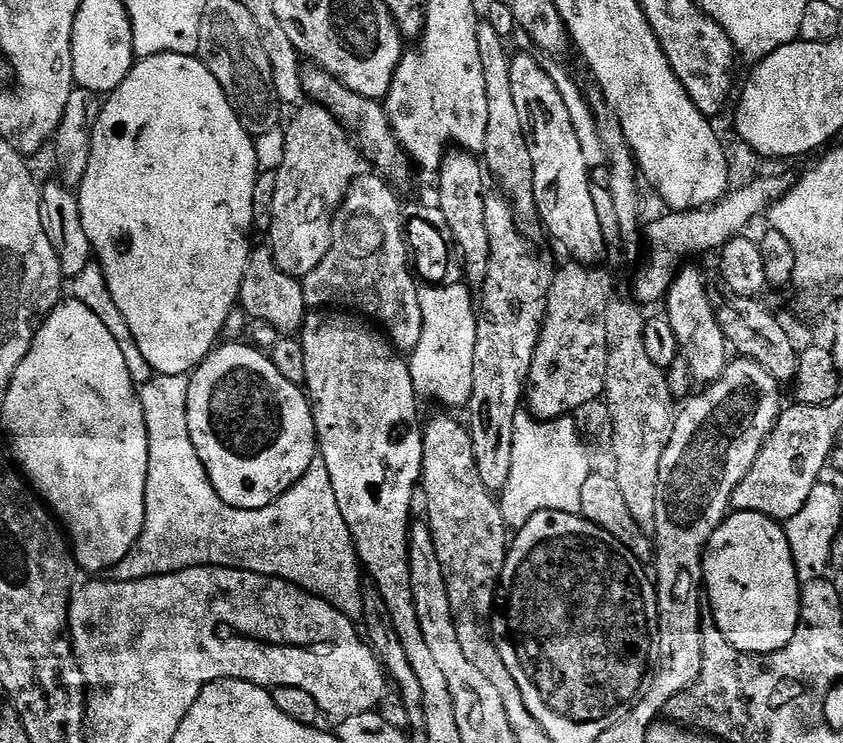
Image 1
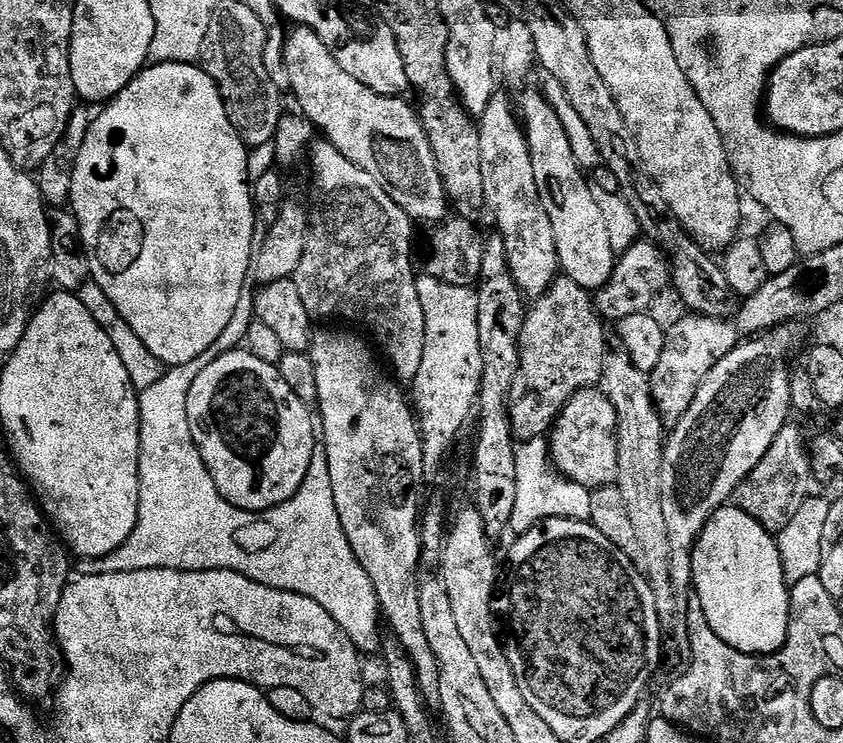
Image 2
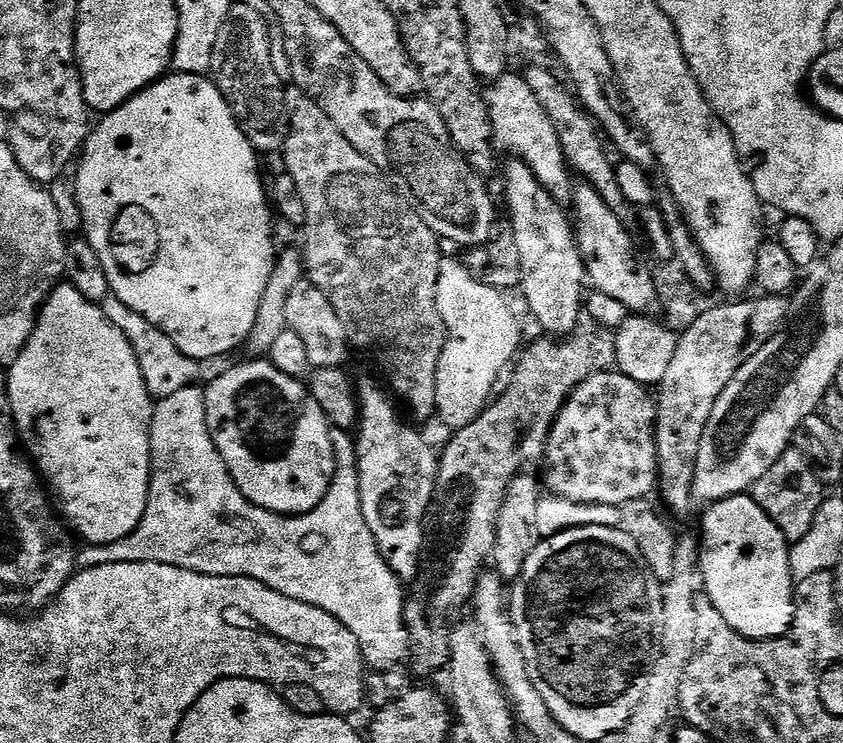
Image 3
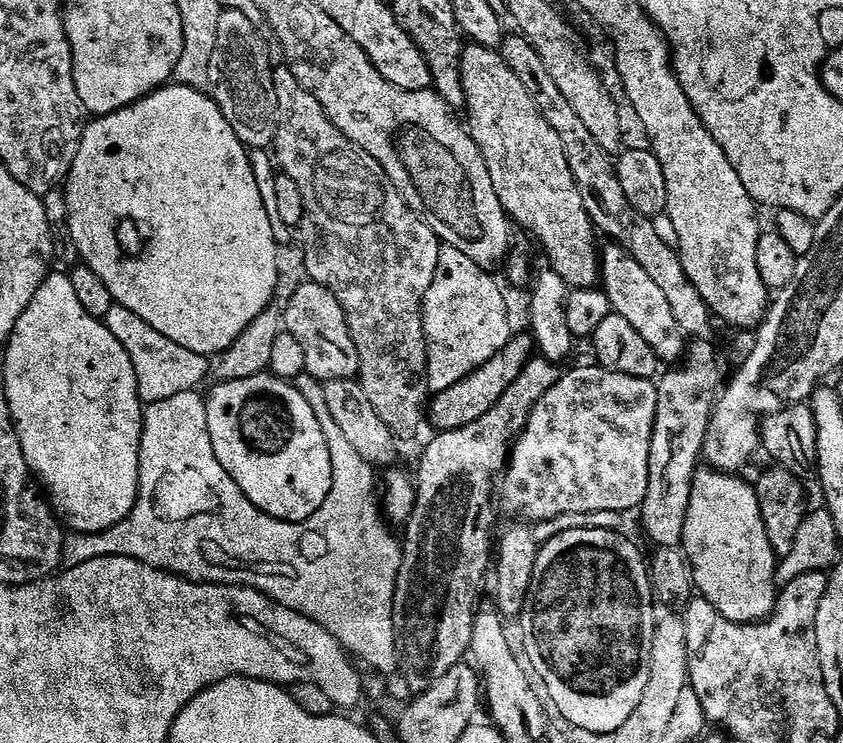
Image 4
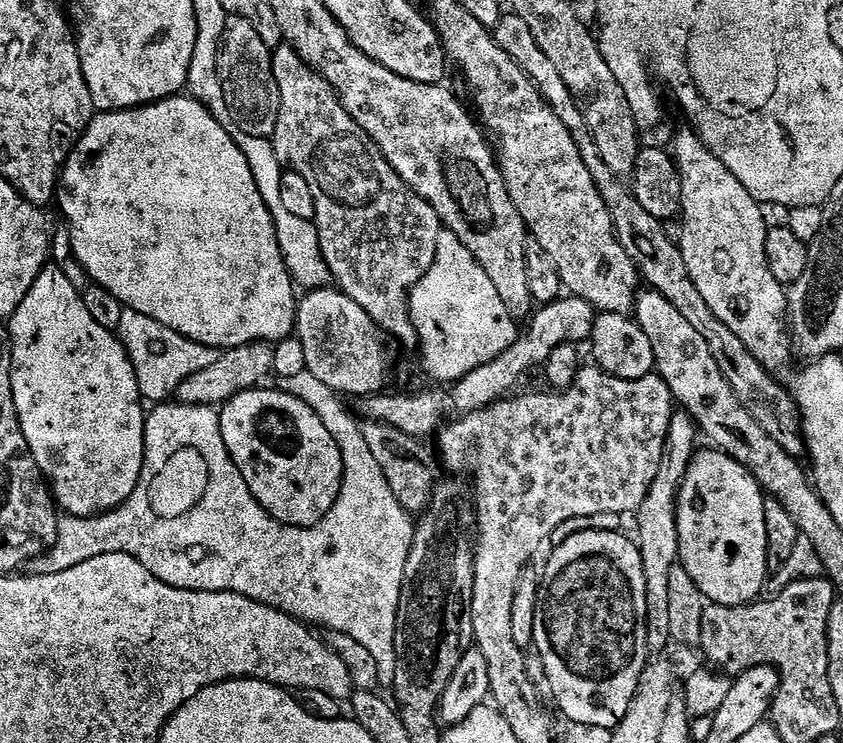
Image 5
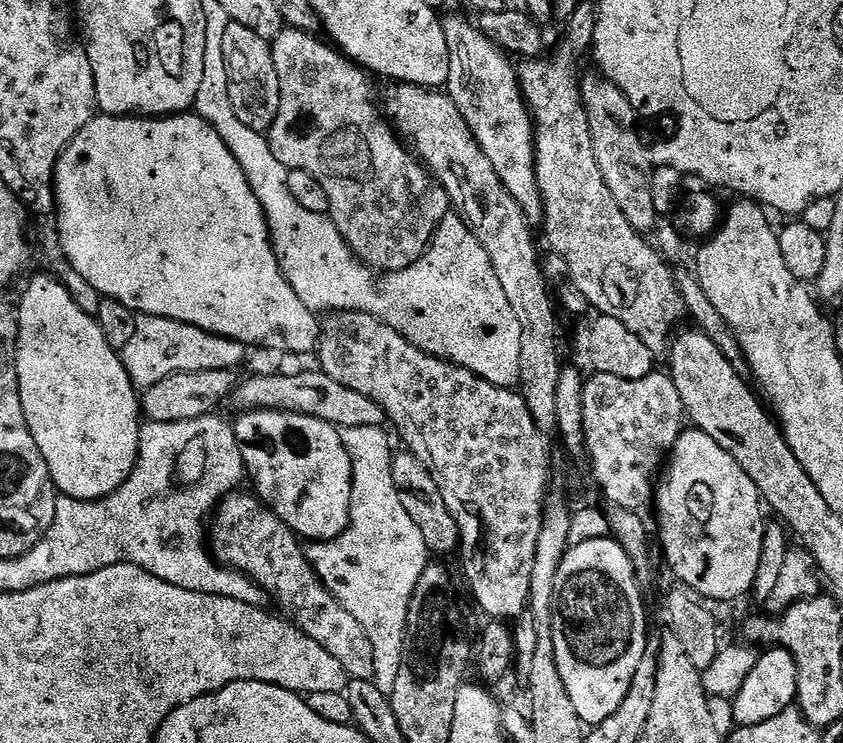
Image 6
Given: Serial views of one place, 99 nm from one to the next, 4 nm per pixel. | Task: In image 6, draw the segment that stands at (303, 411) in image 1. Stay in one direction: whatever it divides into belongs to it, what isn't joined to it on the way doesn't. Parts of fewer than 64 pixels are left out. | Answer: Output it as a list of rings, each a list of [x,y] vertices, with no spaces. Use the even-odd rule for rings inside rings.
[[[253,410],[243,413],[239,417],[240,421],[235,421],[236,429],[236,447],[242,450],[242,462],[247,479],[252,480],[251,487],[254,489],[255,495],[259,496],[268,509],[278,518],[282,518],[282,522],[286,522],[286,526],[291,532],[296,533],[297,537],[303,538],[308,542],[323,542],[325,540],[333,540],[338,538],[348,529],[350,522],[350,494],[352,493],[352,463],[350,462],[350,454],[346,454],[346,446],[340,437],[340,429],[335,424],[327,424],[313,416],[303,416],[302,414],[294,414],[293,412],[265,412],[263,410]]]

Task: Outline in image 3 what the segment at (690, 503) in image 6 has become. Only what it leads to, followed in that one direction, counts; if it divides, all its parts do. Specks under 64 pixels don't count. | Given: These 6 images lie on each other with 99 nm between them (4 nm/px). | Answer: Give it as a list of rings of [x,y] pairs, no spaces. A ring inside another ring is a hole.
[[[741,494],[738,496],[727,496],[725,500],[718,500],[714,504],[709,504],[703,509],[704,512],[704,533],[698,536],[699,541],[699,565],[700,572],[705,576],[705,588],[703,595],[710,598],[710,602],[714,602],[714,606],[718,610],[718,614],[722,614],[722,618],[729,626],[740,636],[744,636],[747,640],[777,640],[779,636],[784,636],[788,632],[788,627],[792,624],[792,619],[796,613],[794,603],[794,581],[792,579],[792,571],[790,570],[790,551],[789,541],[785,540],[784,535],[778,530],[776,523],[767,516],[762,510],[762,506],[758,506],[758,502],[753,500],[751,495]]]

